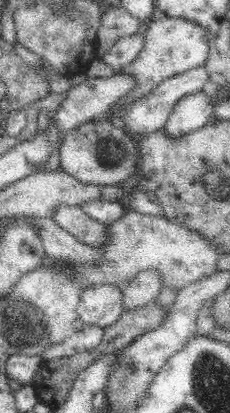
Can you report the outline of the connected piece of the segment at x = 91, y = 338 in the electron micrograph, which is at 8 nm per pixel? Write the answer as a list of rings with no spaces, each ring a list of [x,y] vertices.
[[[85,324],[61,343],[46,347],[39,356],[46,363],[49,359],[61,359],[77,353],[85,353],[85,351],[95,349],[101,343],[103,337],[104,328]]]

